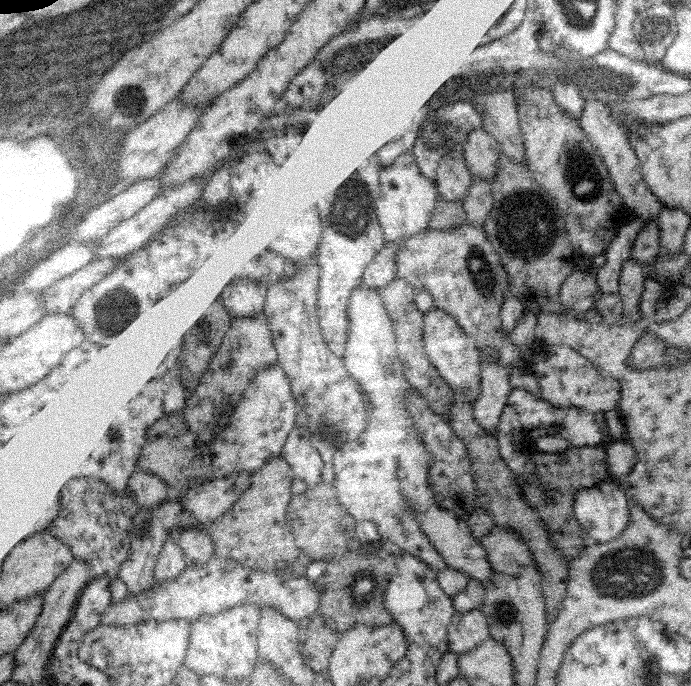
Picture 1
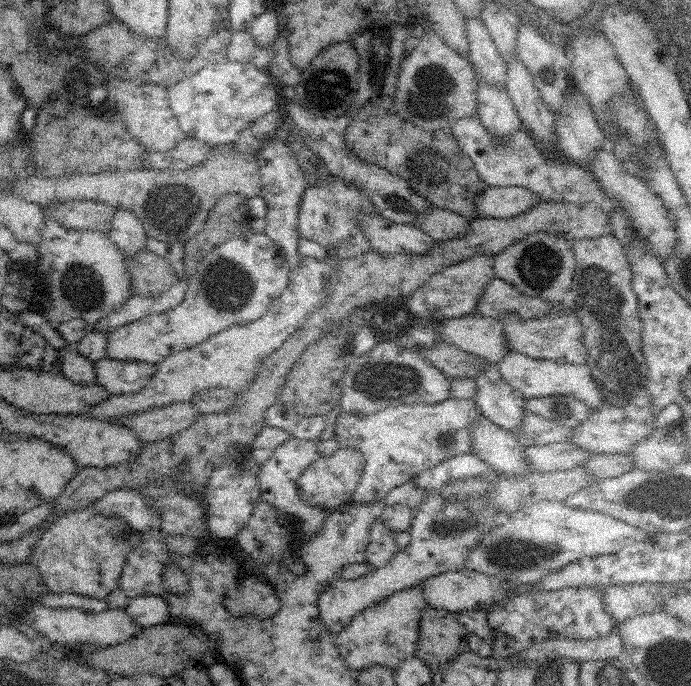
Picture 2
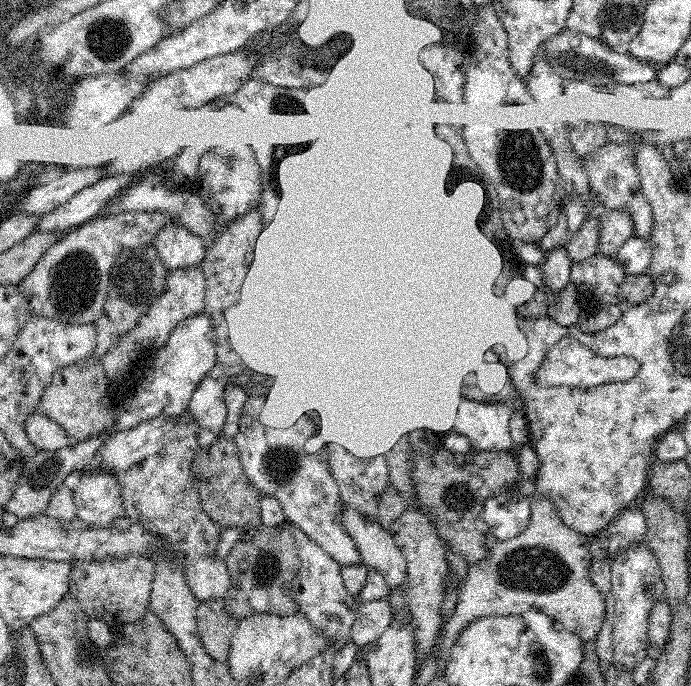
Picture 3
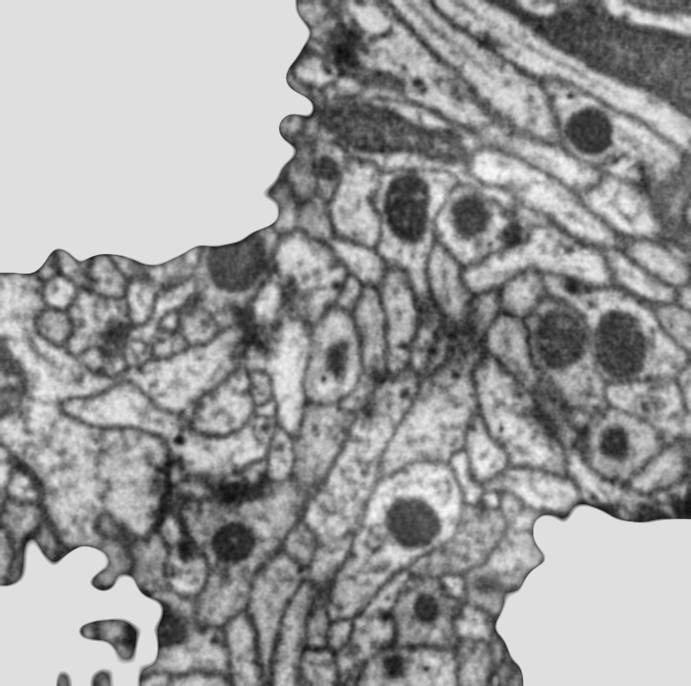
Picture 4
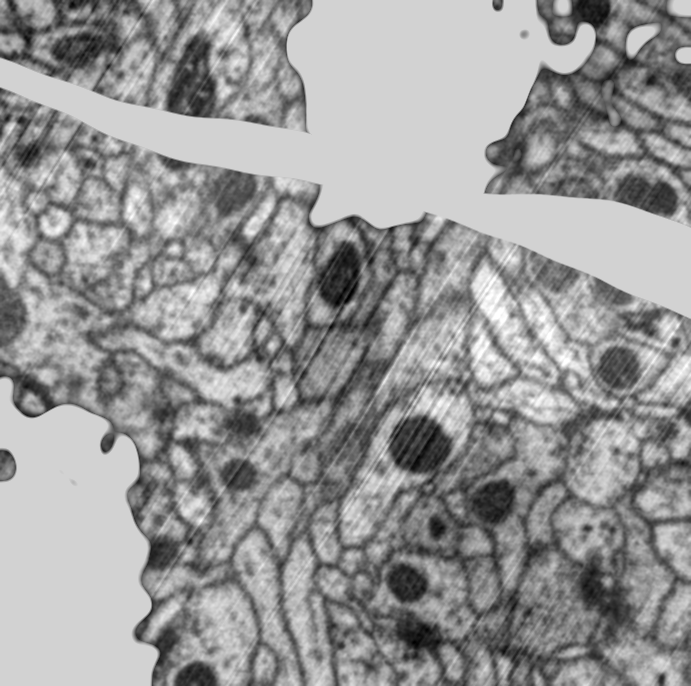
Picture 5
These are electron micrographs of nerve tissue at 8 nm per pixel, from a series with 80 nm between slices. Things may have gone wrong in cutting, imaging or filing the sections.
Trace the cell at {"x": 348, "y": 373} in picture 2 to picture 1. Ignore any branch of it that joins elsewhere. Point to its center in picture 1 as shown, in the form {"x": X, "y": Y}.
{"x": 447, "y": 345}

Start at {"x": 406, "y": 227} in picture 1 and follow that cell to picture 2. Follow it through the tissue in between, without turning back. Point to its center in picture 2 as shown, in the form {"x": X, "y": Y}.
{"x": 536, "y": 379}

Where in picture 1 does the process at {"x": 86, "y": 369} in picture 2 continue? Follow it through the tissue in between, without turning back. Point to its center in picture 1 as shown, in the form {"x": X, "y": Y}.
{"x": 468, "y": 629}

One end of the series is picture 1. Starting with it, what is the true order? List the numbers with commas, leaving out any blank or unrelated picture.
1, 3, 4, 5, 2

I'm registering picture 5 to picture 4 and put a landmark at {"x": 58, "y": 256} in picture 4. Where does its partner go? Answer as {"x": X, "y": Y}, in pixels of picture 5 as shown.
{"x": 55, "y": 187}

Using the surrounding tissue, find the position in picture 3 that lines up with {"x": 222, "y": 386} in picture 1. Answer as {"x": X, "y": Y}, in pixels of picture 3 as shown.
{"x": 144, "y": 339}

